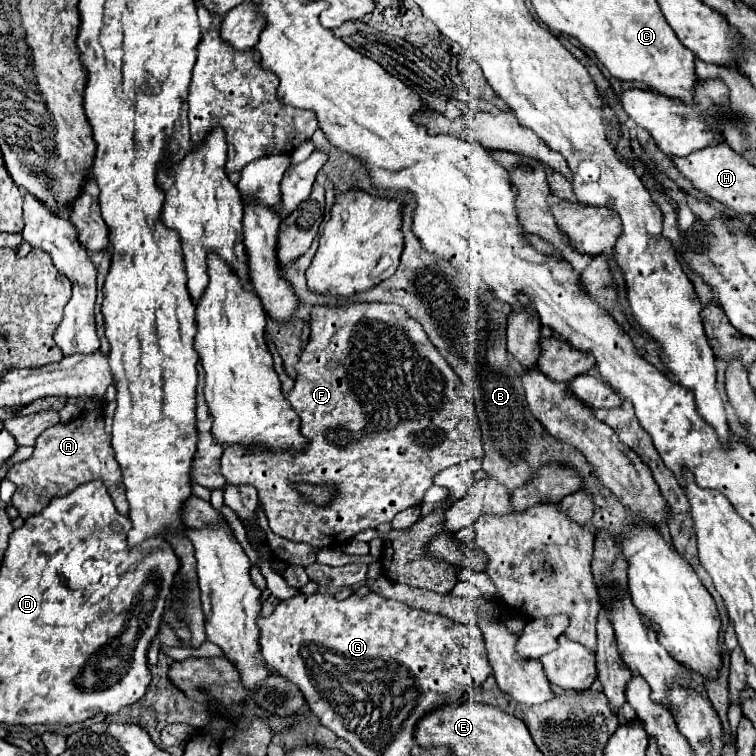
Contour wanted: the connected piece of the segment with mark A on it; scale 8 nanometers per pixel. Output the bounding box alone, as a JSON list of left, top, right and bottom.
[6,408,128,518]

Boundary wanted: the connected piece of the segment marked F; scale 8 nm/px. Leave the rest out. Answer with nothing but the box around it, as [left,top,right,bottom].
[222,302,482,548]

